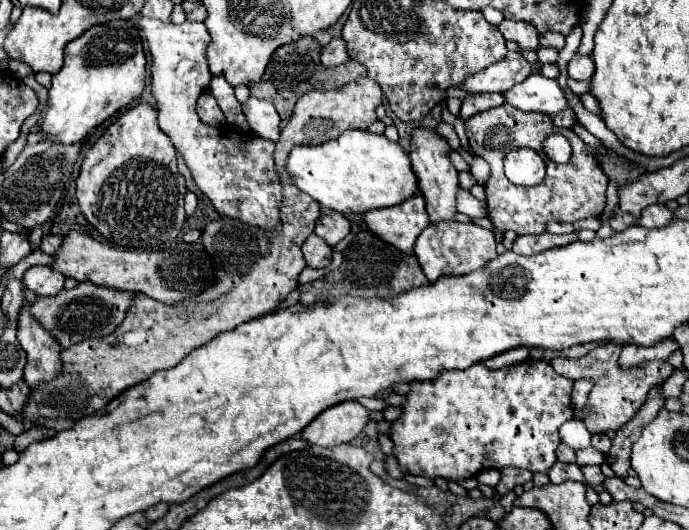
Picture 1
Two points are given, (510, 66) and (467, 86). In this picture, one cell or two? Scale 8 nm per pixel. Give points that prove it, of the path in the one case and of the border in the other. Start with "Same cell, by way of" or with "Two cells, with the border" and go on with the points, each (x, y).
Same cell, by way of (486, 78)

